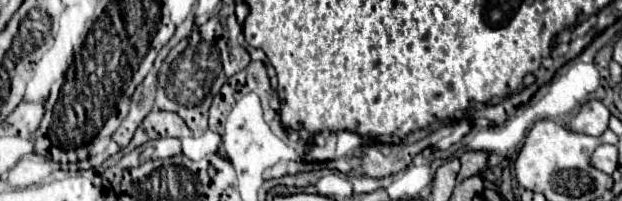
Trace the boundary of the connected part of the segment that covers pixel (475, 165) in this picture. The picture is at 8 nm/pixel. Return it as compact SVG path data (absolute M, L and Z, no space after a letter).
M463 152L459 156L459 162L461 162L461 170L459 170L459 182L469 178L469 176L475 176L475 174L481 174L485 170L485 160L487 160L487 152Z

